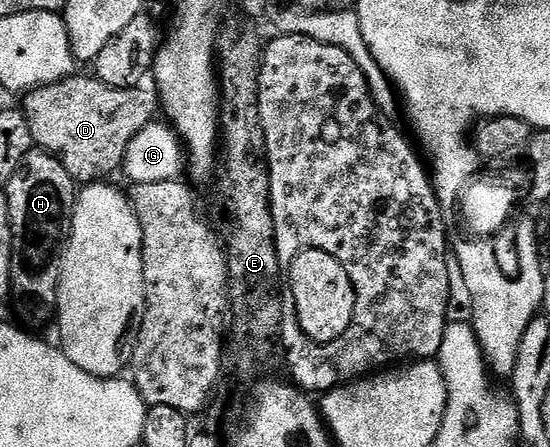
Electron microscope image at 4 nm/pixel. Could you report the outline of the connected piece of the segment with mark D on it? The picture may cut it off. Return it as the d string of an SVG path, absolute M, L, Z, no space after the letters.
M74 74L66 80L33 89L24 97L23 111L31 126L34 145L58 157L67 174L71 174L71 178L78 185L88 186L108 181L112 172L122 171L131 138L135 138L135 134L143 130L143 126L154 123L156 116L153 115L159 112L158 93L152 87L145 87L112 88L92 74Z

